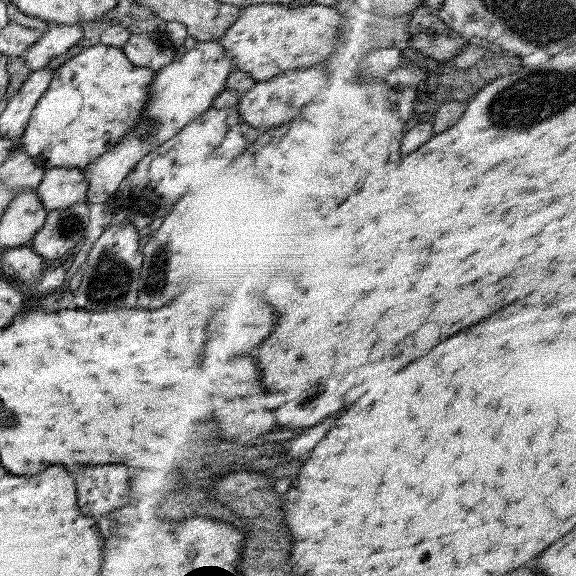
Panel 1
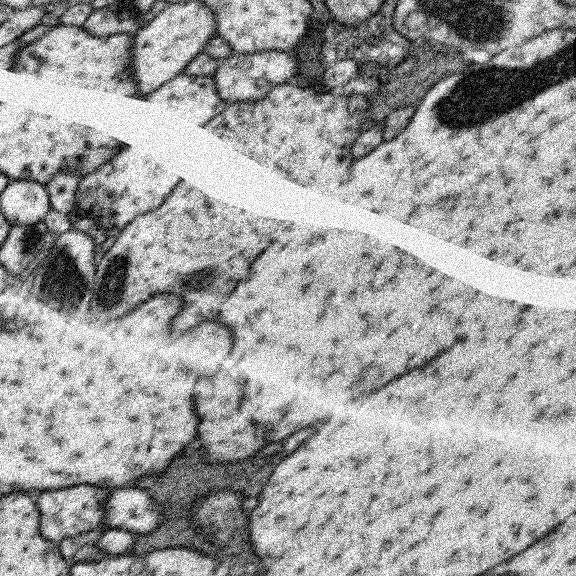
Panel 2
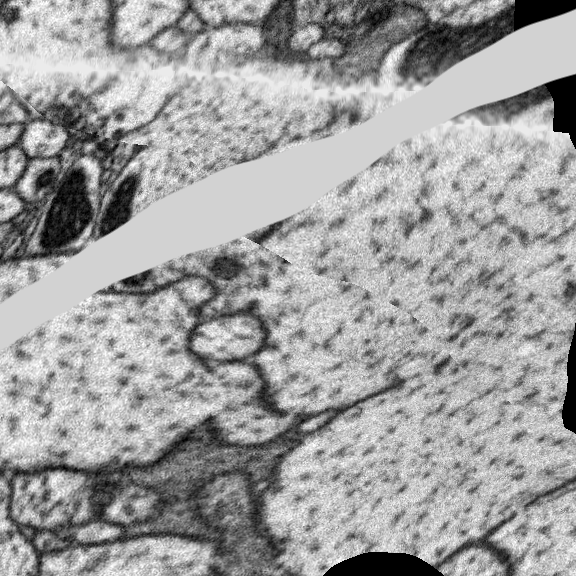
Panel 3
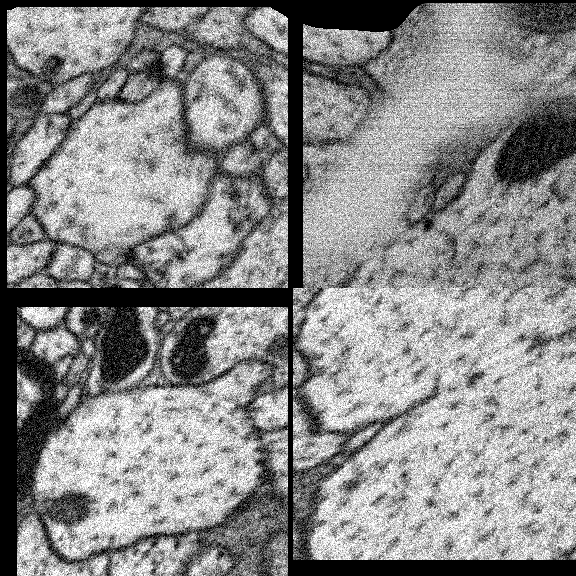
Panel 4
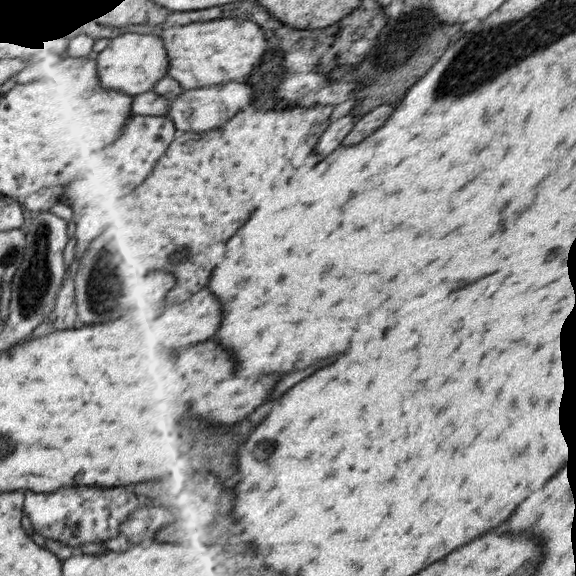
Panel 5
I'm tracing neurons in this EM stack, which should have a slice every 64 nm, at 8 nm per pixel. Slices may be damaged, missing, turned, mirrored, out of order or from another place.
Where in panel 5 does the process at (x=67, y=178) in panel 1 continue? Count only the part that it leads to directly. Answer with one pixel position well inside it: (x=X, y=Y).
(x=6, y=217)

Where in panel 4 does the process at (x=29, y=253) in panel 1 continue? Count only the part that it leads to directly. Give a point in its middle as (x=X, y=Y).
(x=48, y=347)

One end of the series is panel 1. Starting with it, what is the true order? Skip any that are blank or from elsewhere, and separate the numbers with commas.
1, 2, 3, 4, 5

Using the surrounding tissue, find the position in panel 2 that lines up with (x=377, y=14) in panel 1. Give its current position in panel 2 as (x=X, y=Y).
(x=334, y=29)

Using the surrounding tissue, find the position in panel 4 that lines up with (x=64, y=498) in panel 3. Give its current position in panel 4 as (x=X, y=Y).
(x=148, y=561)

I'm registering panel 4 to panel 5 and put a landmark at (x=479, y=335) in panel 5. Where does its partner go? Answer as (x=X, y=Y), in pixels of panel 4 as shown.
(x=572, y=388)

